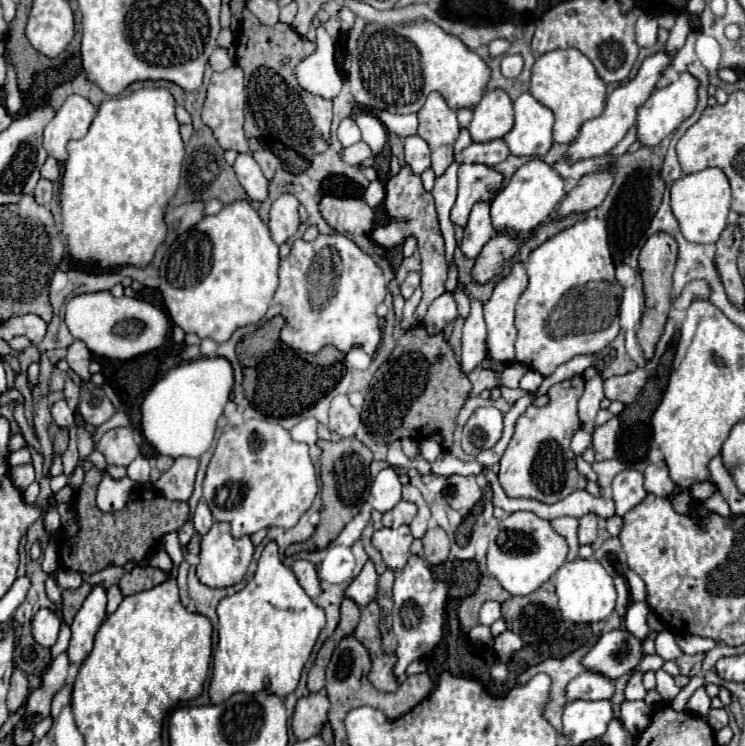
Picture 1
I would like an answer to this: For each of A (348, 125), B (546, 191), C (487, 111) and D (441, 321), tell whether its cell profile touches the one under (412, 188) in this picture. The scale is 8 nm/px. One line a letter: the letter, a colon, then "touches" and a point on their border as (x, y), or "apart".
A: apart
B: apart
C: apart
D: touches (430, 304)

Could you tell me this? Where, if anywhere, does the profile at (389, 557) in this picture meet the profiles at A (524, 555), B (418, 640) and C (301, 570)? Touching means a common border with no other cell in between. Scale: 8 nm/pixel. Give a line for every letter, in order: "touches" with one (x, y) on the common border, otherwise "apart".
A: apart
B: touches (404, 566)
C: apart

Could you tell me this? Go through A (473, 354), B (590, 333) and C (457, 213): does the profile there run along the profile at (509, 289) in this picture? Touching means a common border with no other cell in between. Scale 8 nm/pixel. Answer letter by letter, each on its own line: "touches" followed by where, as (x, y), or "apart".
A: touches (485, 328)
B: touches (514, 311)
C: apart

